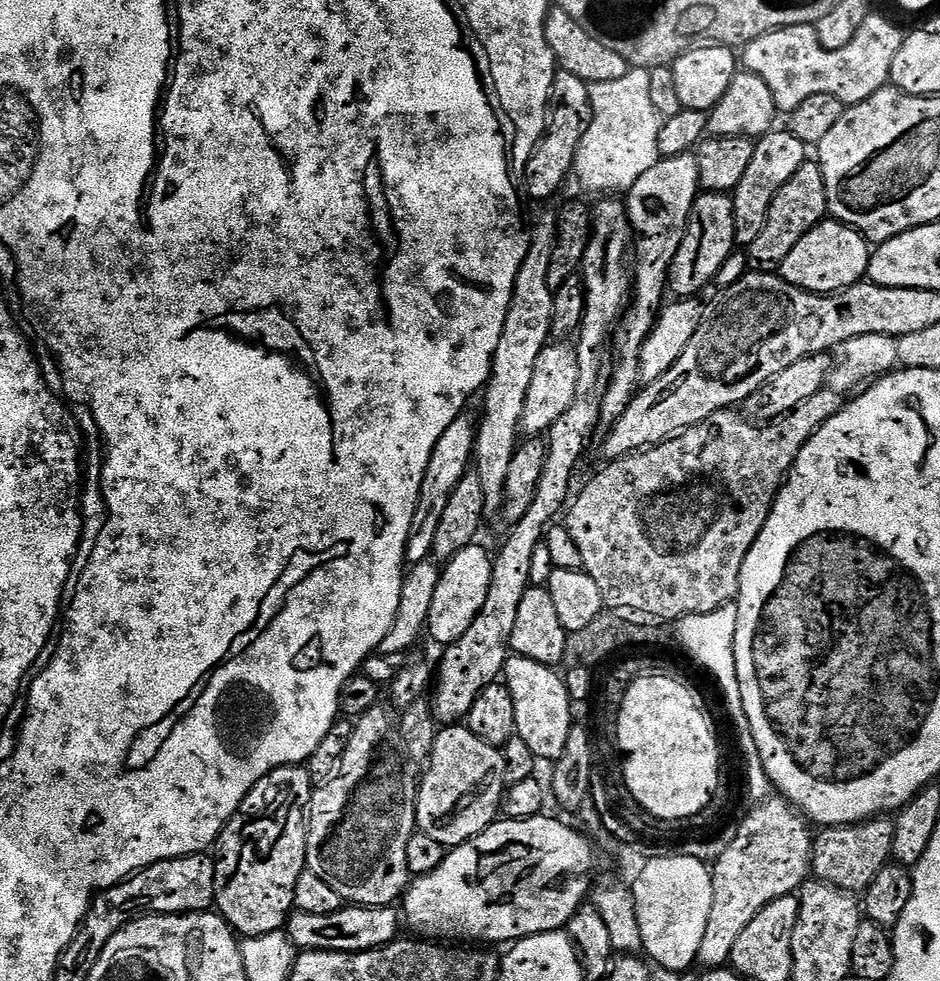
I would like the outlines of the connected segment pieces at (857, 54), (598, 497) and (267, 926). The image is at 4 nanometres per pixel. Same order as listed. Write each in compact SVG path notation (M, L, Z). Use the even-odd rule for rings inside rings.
M869 14L862 22L862 26L859 26L852 42L847 43L842 50L826 50L819 45L818 34L813 25L799 24L779 28L751 40L742 49L742 64L747 71L758 74L758 78L762 78L766 86L770 86L770 94L774 94L774 102L781 113L792 112L794 106L799 106L814 94L834 94L834 98L838 98L847 106L870 98L870 94L874 94L889 83L894 58L898 55L904 37L905 33L900 32L894 21L887 20L884 16Z
M825 386L793 412L763 426L736 410L715 412L661 444L605 463L605 468L580 493L575 493L566 521L570 538L574 538L578 554L582 554L583 571L602 590L605 609L620 614L641 612L653 616L656 622L675 622L683 616L710 614L723 604L733 603L740 592L742 562L746 562L750 546L762 534L772 503L802 446L845 403L841 393Z
M289 766L287 768L276 768L269 776L263 776L258 783L250 790L248 797L240 803L240 810L229 820L220 839L214 848L214 859L216 862L216 899L214 901L215 911L232 927L233 932L241 937L261 936L271 932L281 931L287 925L288 917L294 908L294 886L298 886L298 878L306 871L306 838L308 830L306 827L306 813L308 805L312 803L314 785L312 775L307 767Z

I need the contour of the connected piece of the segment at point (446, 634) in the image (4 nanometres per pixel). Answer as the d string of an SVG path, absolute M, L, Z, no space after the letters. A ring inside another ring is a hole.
M474 542L454 554L443 565L438 590L434 590L434 606L430 606L430 618L426 625L427 635L432 635L440 646L458 642L458 638L462 638L462 634L466 634L466 630L470 630L470 626L476 621L490 590L492 561L490 552L488 556L487 550L479 548L479 543Z

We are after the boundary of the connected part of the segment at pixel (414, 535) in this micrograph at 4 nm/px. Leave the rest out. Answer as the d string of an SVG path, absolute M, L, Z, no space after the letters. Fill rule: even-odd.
M461 414L454 422L450 422L450 426L446 426L446 434L442 434L442 438L438 438L438 446L434 446L434 454L430 454L430 466L426 466L426 474L422 478L422 490L418 494L418 506L414 510L414 522L410 526L410 534L404 551L405 561L409 565L417 564L432 556L434 533L438 531L438 522L442 519L442 510L446 510L446 502L450 498L454 486L458 486L458 482L462 482L462 478L470 470L470 465L473 463L476 430L477 425L474 420L471 420L468 414Z

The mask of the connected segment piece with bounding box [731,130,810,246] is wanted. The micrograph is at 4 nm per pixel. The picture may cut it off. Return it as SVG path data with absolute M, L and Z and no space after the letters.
M773 130L759 137L754 143L754 158L750 158L750 166L746 166L746 174L742 174L742 182L731 193L734 206L734 234L737 245L747 246L758 238L762 226L766 226L766 214L774 194L790 182L790 177L809 159L809 145L802 143L787 130Z

